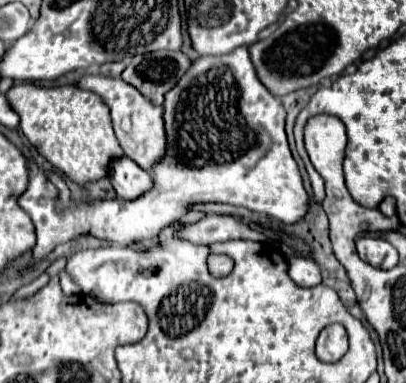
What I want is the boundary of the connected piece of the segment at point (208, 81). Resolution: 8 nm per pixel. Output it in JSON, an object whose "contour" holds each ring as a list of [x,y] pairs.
{"contour":[[[238,46],[230,54],[224,56],[200,56],[192,62],[188,72],[178,80],[178,84],[164,96],[164,126],[168,148],[160,162],[154,164],[154,188],[148,192],[148,204],[130,204],[122,200],[96,200],[88,206],[72,204],[62,214],[56,214],[54,202],[58,196],[56,186],[46,178],[46,174],[32,164],[28,188],[22,196],[18,196],[20,208],[32,218],[36,228],[36,246],[32,248],[32,256],[36,262],[44,260],[58,244],[68,238],[76,238],[82,234],[92,234],[96,238],[104,238],[116,242],[120,246],[130,246],[136,240],[154,240],[168,224],[186,214],[186,208],[196,202],[226,202],[232,206],[244,206],[252,212],[270,216],[282,224],[294,224],[306,214],[308,194],[302,186],[302,178],[298,172],[298,164],[292,158],[288,148],[284,120],[286,110],[282,102],[272,96],[266,86],[258,80],[252,60],[248,56],[246,46]]]}

